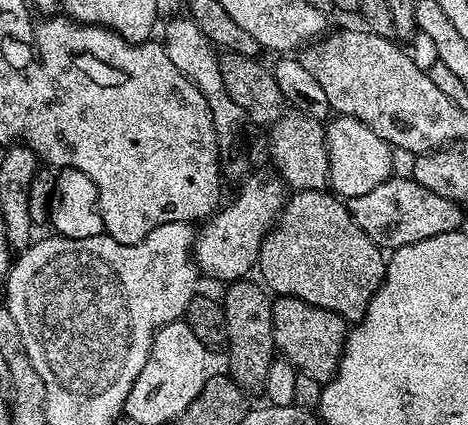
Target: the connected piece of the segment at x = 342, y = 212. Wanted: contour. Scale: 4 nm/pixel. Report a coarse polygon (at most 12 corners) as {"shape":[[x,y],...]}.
{"shape":[[333,191],[287,195],[256,272],[357,322],[383,249]]}

